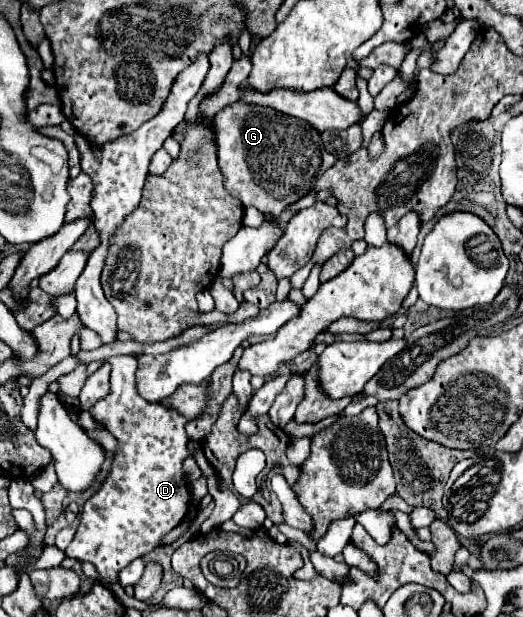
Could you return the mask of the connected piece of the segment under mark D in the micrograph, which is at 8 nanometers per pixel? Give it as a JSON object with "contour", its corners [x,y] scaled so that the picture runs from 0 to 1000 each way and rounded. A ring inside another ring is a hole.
{"contour":[[[254,574],[247,577],[208,577],[201,580],[216,593],[212,603],[212,639],[182,658],[174,658],[174,674],[185,684],[185,690],[205,694],[220,713],[224,713],[224,733],[216,739],[216,752],[208,762],[208,771],[193,781],[189,797],[182,797],[151,827],[151,853],[143,862],[143,872],[124,888],[124,901],[166,908],[174,911],[185,927],[193,930],[193,940],[201,947],[224,943],[224,930],[231,921],[239,921],[258,904],[289,895],[300,888],[304,875],[323,865],[338,849],[346,849],[361,833],[365,817],[365,788],[361,778],[350,771],[350,746],[365,736],[358,726],[358,703],[354,687],[358,677],[346,674],[327,658],[281,658],[266,639],[258,639],[258,593],[262,580]]]}

